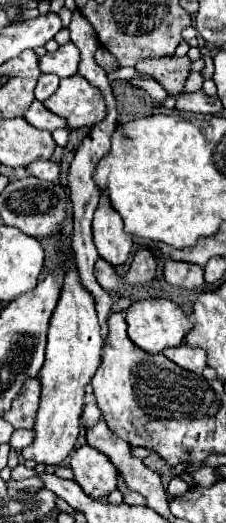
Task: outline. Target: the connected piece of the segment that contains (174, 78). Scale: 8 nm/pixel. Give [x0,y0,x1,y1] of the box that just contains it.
[136,57,192,97]

